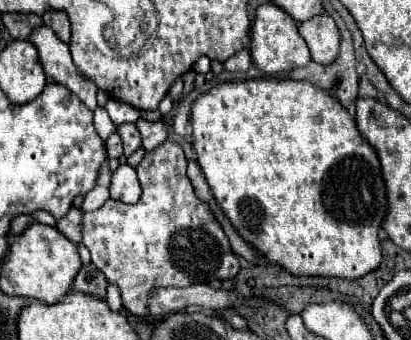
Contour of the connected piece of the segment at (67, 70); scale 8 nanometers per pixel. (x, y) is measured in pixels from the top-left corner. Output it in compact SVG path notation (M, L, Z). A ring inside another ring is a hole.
M46 25L34 27L30 33L30 41L40 53L40 63L46 77L54 79L60 85L66 85L88 109L94 109L98 87L76 69L68 45L62 43Z

